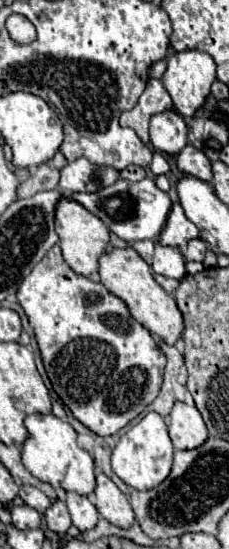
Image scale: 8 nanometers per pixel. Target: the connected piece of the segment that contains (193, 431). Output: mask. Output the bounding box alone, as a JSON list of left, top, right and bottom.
[170,403,208,449]

